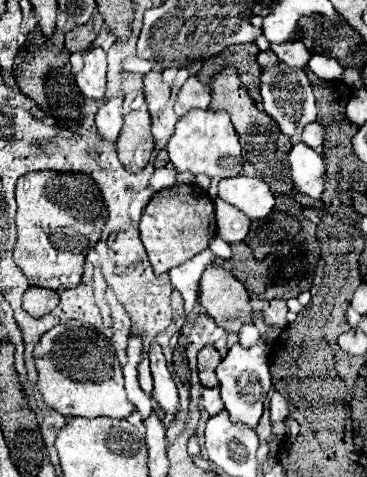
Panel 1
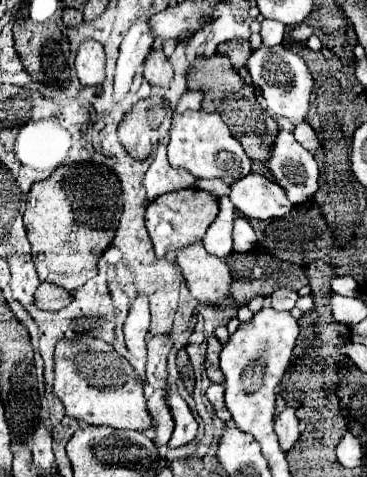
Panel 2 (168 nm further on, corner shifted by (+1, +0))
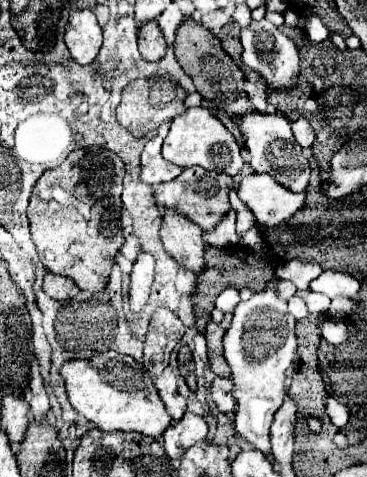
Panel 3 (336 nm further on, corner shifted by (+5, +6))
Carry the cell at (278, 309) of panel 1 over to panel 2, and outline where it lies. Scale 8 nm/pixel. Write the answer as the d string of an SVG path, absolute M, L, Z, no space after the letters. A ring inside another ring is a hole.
M279 288L269 298L271 298L271 306L275 310L293 310L299 294L295 290L291 290L291 288Z

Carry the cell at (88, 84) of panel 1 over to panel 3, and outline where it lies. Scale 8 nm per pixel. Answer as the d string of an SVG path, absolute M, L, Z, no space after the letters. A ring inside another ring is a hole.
M91 10L71 14L65 30L65 42L77 64L87 66L97 58L101 48L101 28Z

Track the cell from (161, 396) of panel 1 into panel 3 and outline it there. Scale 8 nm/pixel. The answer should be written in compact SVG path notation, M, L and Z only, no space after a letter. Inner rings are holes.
M185 412L183 418L179 422L175 422L173 426L169 426L163 434L165 442L163 442L163 448L167 452L169 458L181 458L181 454L197 444L199 440L205 440L207 436L207 424L201 416L195 416L191 412Z

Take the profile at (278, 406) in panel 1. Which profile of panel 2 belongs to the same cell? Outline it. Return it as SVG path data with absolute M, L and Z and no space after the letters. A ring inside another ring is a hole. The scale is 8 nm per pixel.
M285 408L277 420L275 420L275 434L279 438L281 448L287 452L293 448L293 444L299 440L299 420L293 412L293 408Z

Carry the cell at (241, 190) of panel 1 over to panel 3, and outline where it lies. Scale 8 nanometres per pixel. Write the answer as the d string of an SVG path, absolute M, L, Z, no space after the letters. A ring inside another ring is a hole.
M247 174L239 182L239 200L255 214L259 224L277 226L293 212L303 208L305 194L293 194L269 174Z

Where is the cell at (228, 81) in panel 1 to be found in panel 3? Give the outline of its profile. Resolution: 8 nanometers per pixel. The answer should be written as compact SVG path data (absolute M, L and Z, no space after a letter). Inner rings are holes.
M189 20L177 30L175 38L175 58L179 66L185 70L187 76L191 76L197 92L205 98L215 102L219 108L223 108L221 100L247 100L245 96L245 78L241 68L231 60L231 56L221 48L221 42L201 24Z

